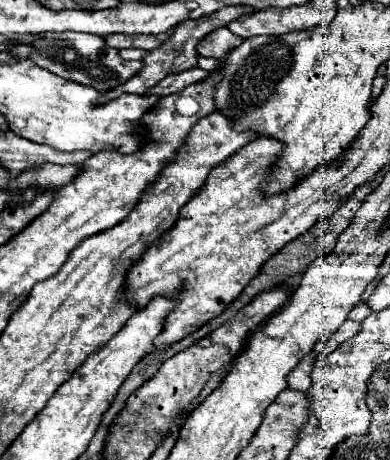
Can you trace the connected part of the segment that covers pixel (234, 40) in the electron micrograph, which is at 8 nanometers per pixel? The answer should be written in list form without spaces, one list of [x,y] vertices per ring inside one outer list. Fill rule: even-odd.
[[[228,27],[212,31],[208,37],[204,37],[198,45],[198,53],[202,57],[214,57],[214,59],[226,59],[226,55],[236,49],[244,39],[234,35]]]

